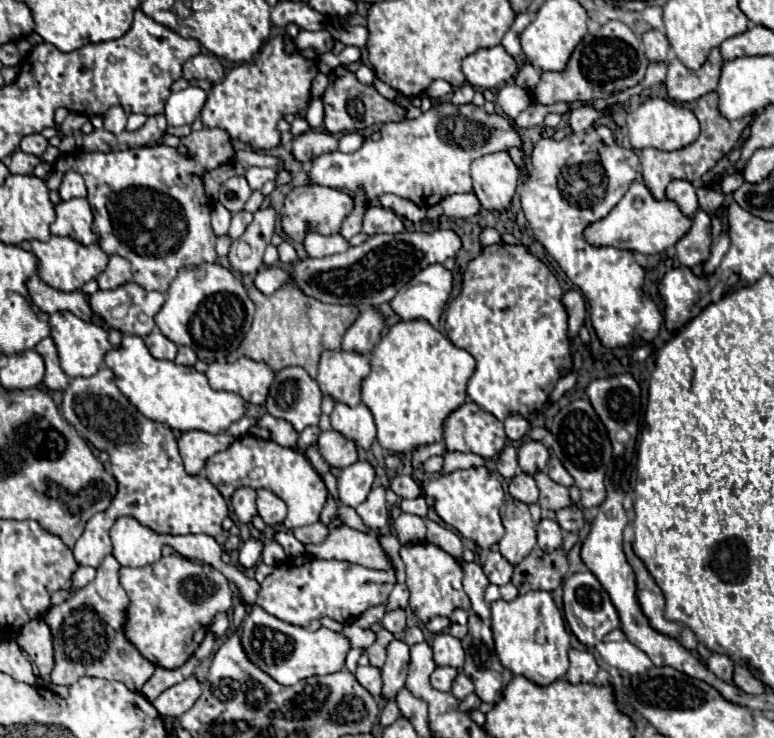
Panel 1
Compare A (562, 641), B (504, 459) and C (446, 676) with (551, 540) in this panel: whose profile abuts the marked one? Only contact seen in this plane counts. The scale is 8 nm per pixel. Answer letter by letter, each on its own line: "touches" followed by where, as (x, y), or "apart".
A: apart
B: apart
C: apart

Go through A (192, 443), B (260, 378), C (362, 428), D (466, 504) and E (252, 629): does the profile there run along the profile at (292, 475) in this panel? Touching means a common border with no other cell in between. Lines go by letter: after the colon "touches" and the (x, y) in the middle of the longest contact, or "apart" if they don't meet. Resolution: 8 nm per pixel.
A: touches (216, 453)
B: apart
C: apart
D: apart
E: apart

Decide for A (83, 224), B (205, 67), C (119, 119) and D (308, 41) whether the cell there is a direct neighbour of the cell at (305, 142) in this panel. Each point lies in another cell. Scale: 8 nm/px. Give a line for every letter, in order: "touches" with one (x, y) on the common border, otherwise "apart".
A: apart
B: apart
C: apart
D: apart

